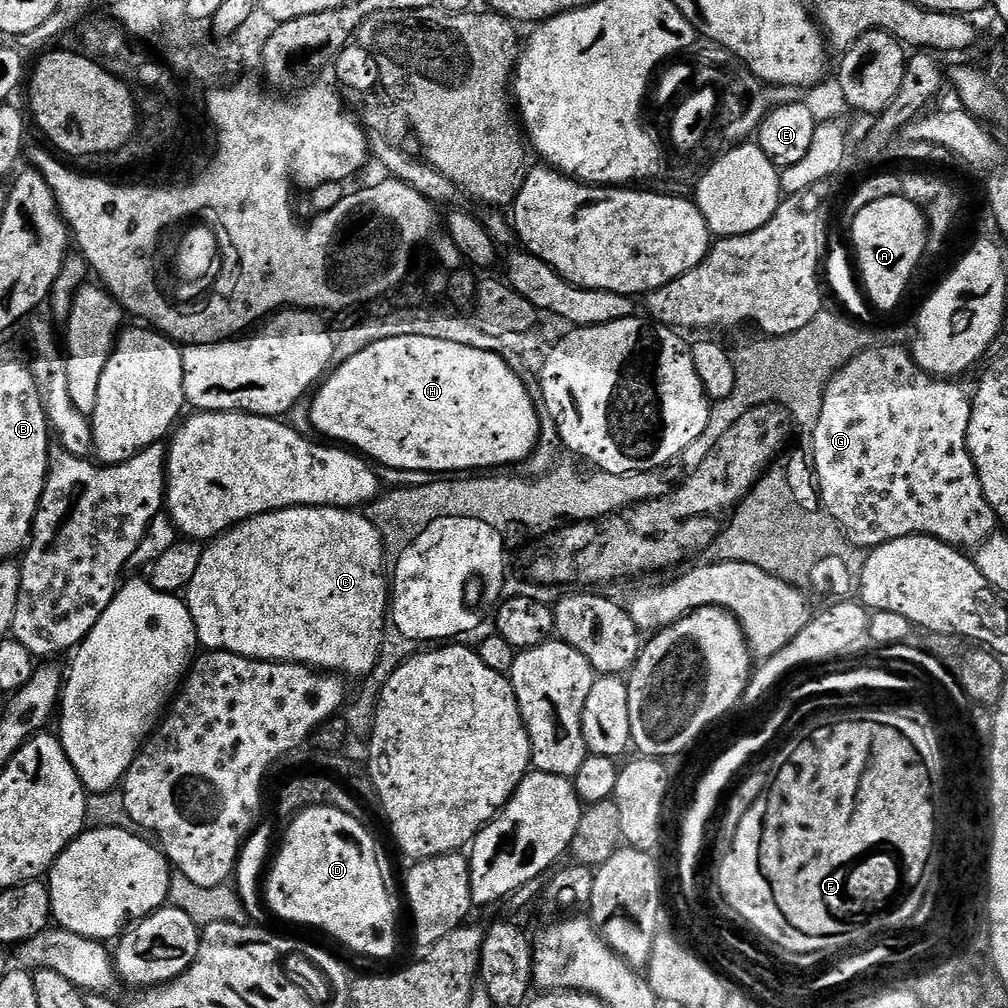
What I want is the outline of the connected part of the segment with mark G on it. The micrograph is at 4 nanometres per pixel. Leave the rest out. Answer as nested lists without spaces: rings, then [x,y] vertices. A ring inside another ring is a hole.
[[[885,344],[859,352],[826,386],[822,398],[822,410],[815,420],[810,463],[815,469],[820,502],[824,511],[836,519],[836,525],[844,531],[850,543],[856,545],[857,549],[871,550],[877,548],[879,544],[907,536],[933,536],[935,540],[949,544],[951,548],[975,550],[997,531],[996,512],[990,506],[990,502],[986,502],[982,482],[978,478],[968,449],[968,427],[970,426],[972,401],[969,393],[967,391],[964,393],[956,384],[959,383],[948,378],[932,376],[926,370],[922,370],[907,347],[899,344]]]

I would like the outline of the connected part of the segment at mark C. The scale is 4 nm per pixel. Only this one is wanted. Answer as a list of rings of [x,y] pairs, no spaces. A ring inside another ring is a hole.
[[[283,508],[277,512],[264,512],[261,516],[252,516],[215,537],[205,547],[202,563],[198,566],[192,581],[188,583],[186,603],[194,618],[196,639],[201,649],[213,652],[233,652],[239,656],[249,656],[252,660],[303,664],[313,670],[323,670],[328,674],[363,678],[368,675],[379,658],[384,620],[388,614],[388,594],[384,543],[378,530],[363,511],[346,508]]]

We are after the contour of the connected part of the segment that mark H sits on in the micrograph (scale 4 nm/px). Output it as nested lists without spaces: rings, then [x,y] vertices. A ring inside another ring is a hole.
[[[388,334],[383,340],[374,341],[372,345],[366,346],[354,357],[347,358],[346,362],[335,365],[327,379],[315,389],[308,408],[313,429],[317,433],[320,431],[322,435],[329,436],[329,438],[324,437],[329,441],[351,446],[357,453],[371,458],[377,465],[385,464],[388,468],[397,468],[398,471],[409,472],[409,474],[417,472],[472,474],[477,470],[500,470],[503,469],[500,468],[503,464],[516,464],[519,460],[520,463],[527,461],[535,450],[536,440],[539,438],[539,420],[535,414],[534,402],[531,401],[526,386],[519,380],[517,374],[514,374],[514,371],[511,370],[509,361],[507,359],[503,360],[498,352],[496,350],[490,352],[478,350],[442,338],[392,337]]]

